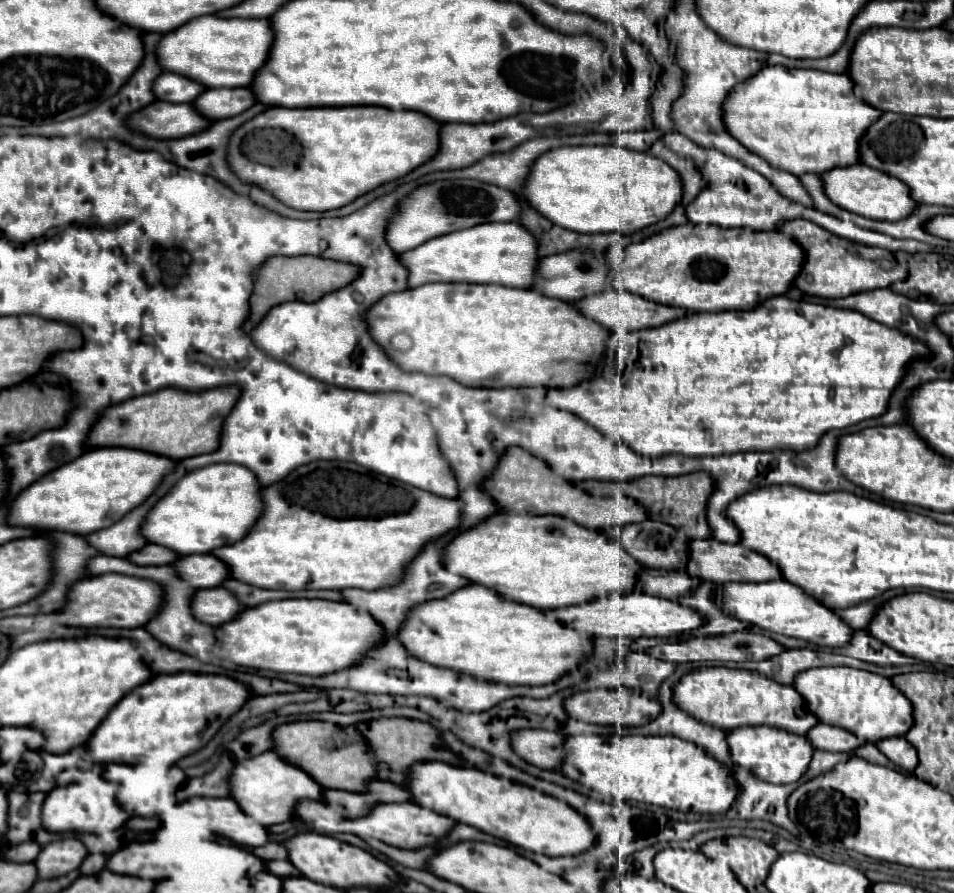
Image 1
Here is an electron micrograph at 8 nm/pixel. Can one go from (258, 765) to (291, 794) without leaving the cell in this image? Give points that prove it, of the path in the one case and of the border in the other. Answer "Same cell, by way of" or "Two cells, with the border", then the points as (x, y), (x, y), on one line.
Same cell, by way of (283, 789)

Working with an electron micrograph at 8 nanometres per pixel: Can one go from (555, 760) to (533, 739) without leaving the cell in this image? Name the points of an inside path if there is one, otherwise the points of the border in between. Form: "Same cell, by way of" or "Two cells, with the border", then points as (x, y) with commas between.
Same cell, by way of (545, 750)

